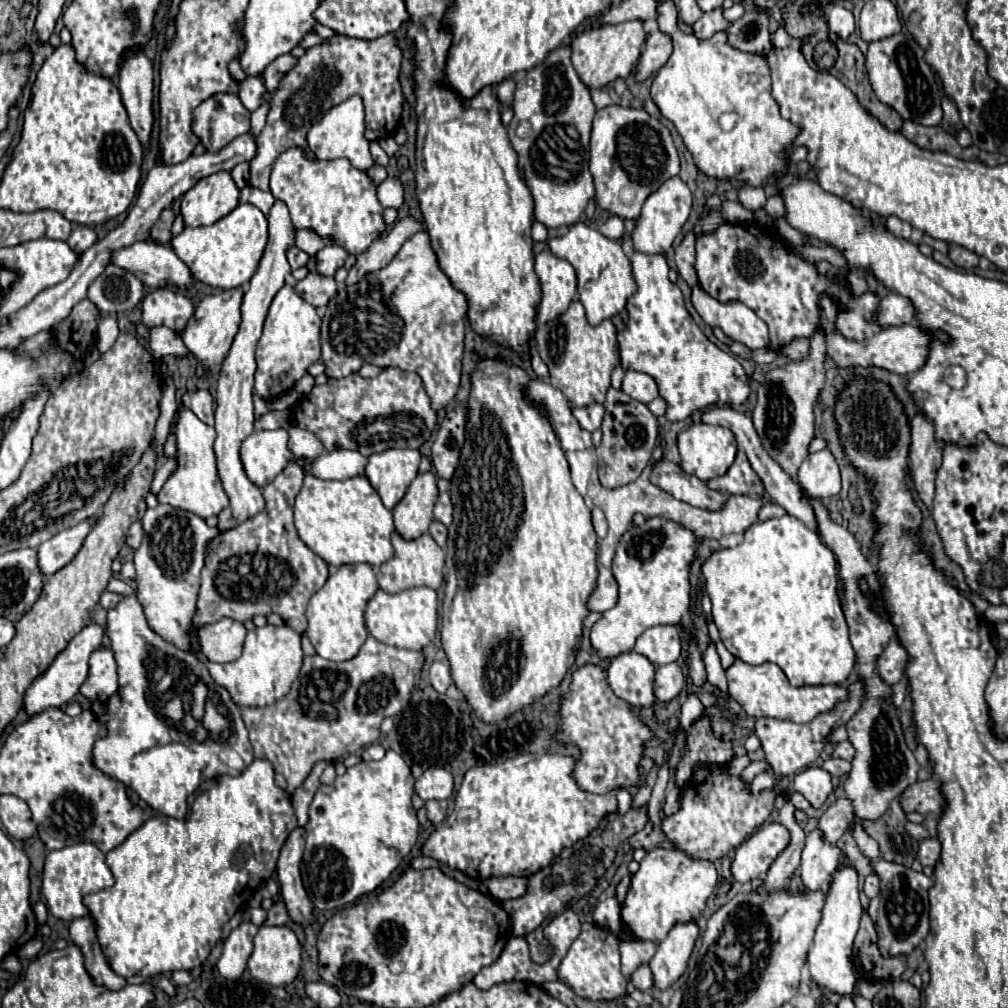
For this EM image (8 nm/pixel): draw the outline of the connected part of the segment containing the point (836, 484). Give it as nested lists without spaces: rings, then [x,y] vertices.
[[[828,448],[808,454],[798,470],[798,484],[810,498],[830,498],[840,492],[840,470]]]

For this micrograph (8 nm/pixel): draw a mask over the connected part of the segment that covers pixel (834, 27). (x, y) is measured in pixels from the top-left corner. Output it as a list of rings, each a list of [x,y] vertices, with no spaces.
[[[834,4],[830,6],[830,10],[826,12],[826,20],[828,20],[828,26],[834,34],[838,34],[842,40],[848,40],[848,36],[854,32],[856,24],[854,24],[854,16],[850,10],[846,10],[844,6],[840,4]]]

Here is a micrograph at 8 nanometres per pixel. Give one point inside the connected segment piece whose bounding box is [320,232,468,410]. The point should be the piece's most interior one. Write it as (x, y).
(407, 315)

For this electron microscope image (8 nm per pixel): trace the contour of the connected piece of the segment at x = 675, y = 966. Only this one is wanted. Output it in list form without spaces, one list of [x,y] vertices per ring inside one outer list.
[[[696,920],[674,924],[674,928],[658,944],[658,950],[650,960],[650,970],[654,974],[656,988],[664,990],[684,974],[696,938],[698,938]]]

